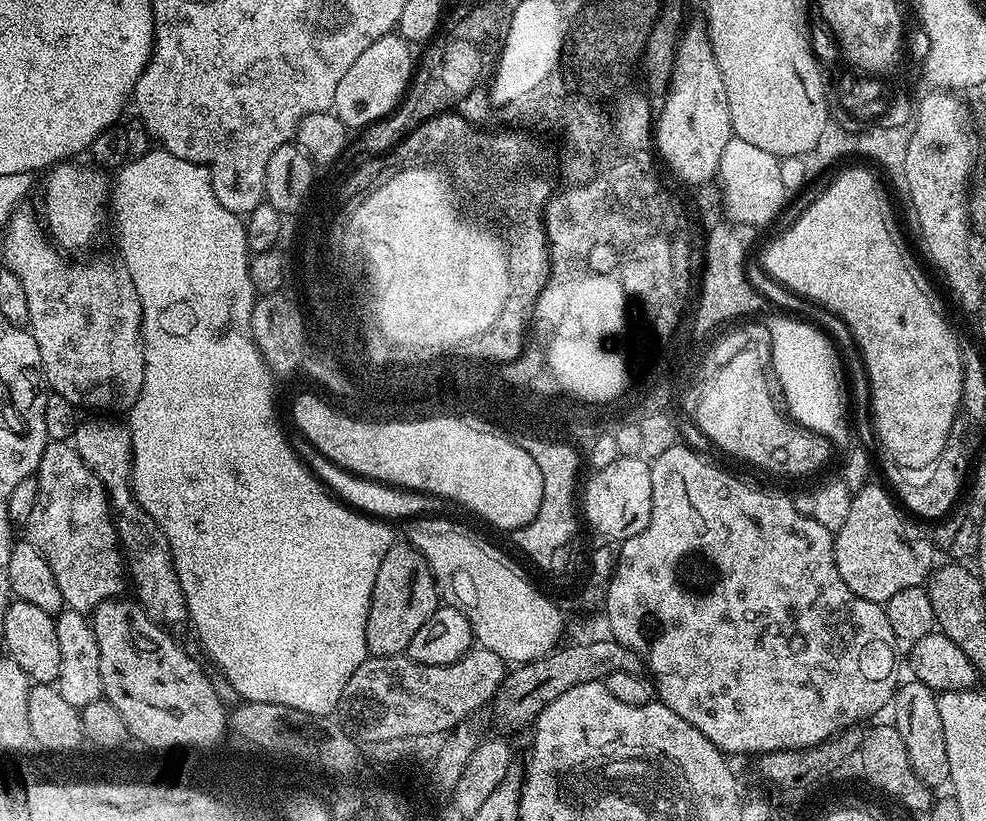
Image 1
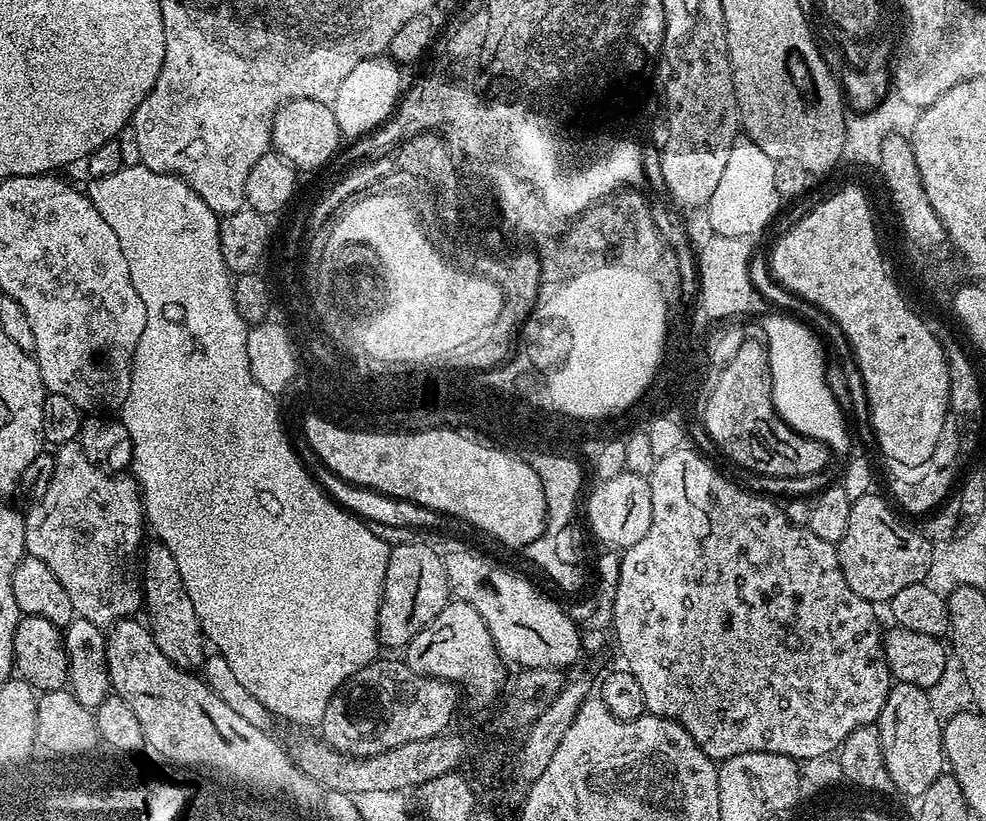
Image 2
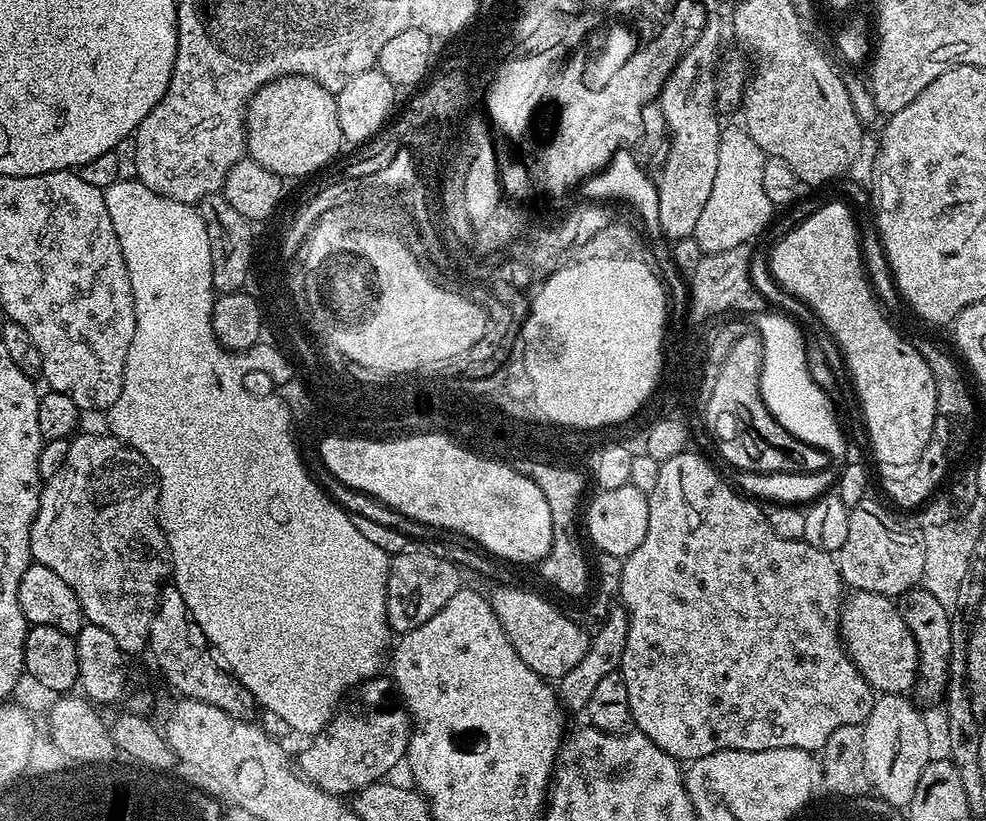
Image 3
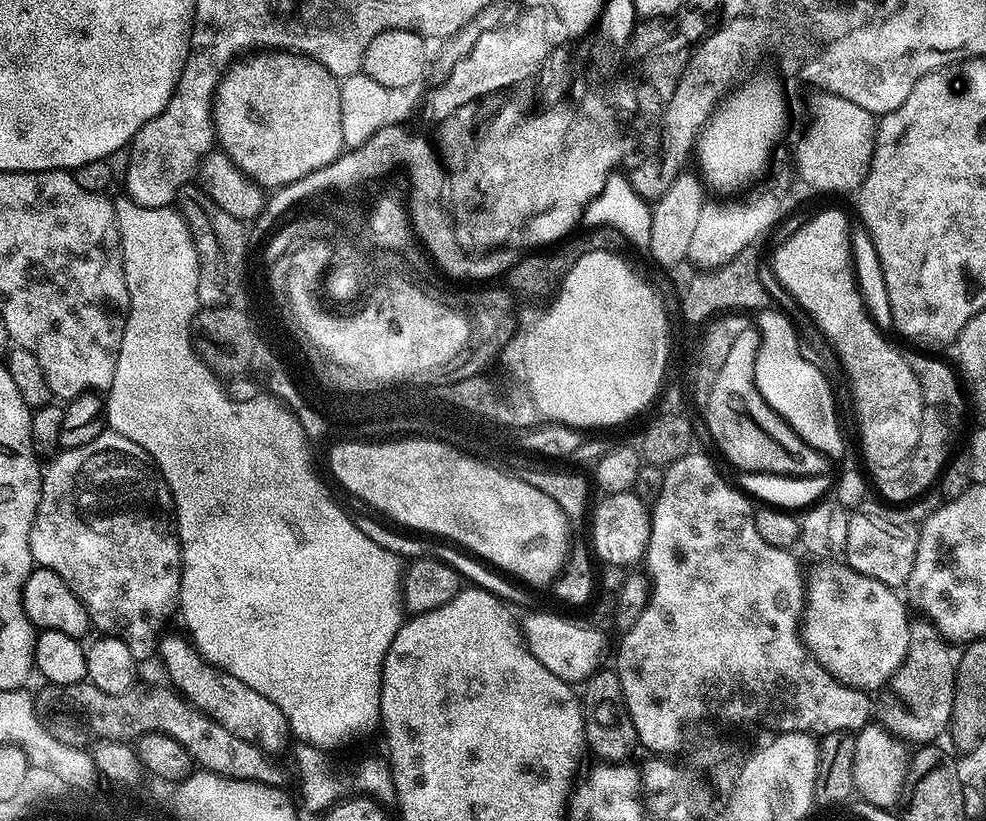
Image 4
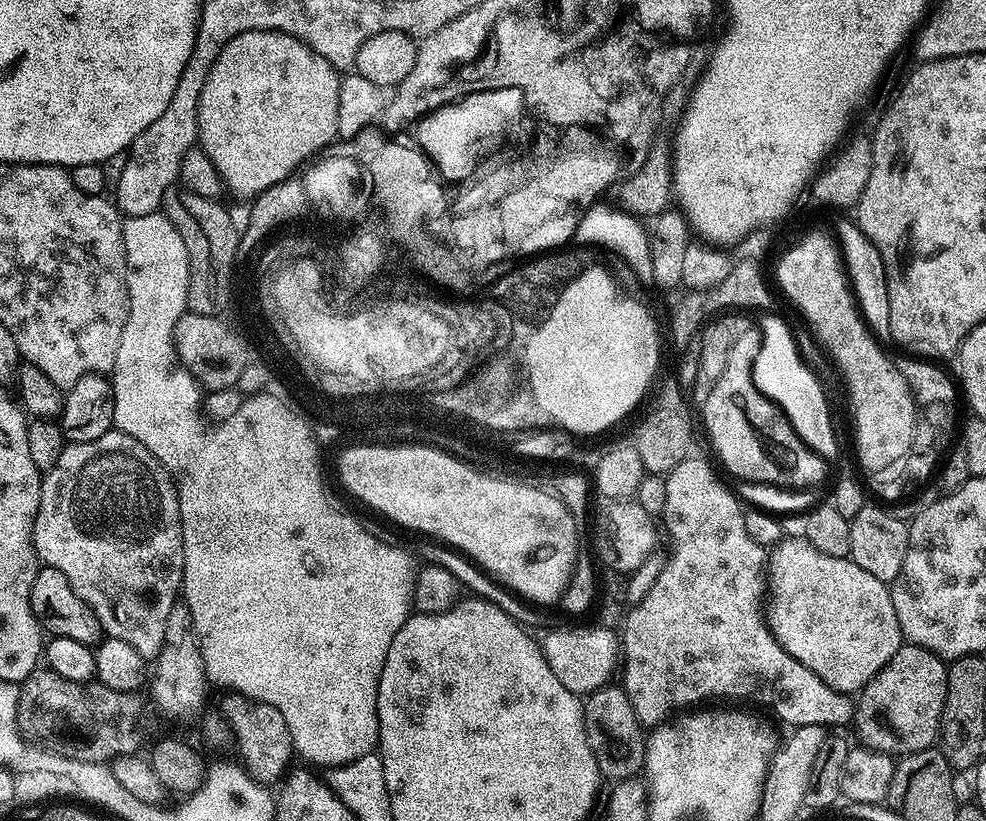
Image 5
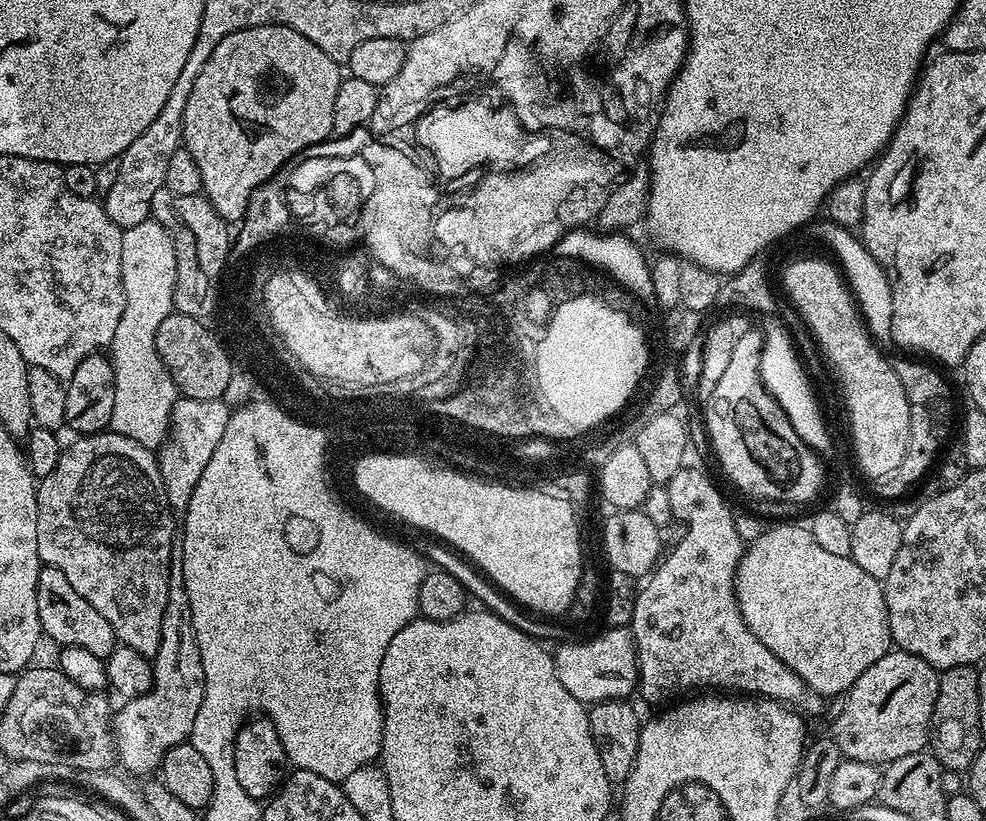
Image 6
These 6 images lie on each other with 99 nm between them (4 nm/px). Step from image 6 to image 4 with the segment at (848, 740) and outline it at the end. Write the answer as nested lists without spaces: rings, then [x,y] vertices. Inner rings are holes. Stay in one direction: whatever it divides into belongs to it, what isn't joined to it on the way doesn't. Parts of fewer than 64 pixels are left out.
[[[913,619],[908,625],[910,642],[906,658],[890,681],[891,687],[896,687],[896,692],[904,703],[905,712],[890,717],[886,724],[905,741],[932,742],[949,727],[952,718],[958,652],[952,641],[947,640],[931,620],[919,619]]]

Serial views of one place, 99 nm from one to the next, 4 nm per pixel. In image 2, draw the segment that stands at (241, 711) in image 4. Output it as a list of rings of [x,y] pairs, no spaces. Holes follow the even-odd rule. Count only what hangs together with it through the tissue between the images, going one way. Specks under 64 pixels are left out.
[[[152,542],[142,552],[142,604],[146,612],[148,608],[146,627],[158,650],[162,650],[162,654],[179,668],[199,669],[204,660],[206,637],[198,622],[198,614],[194,614],[194,602],[190,602],[190,594],[186,594],[186,586],[182,586],[178,562],[174,562],[174,554],[159,542]]]

